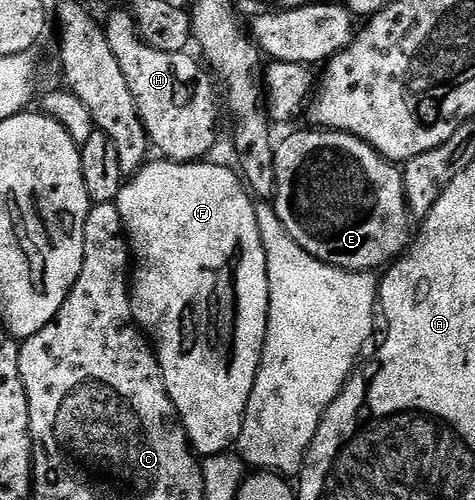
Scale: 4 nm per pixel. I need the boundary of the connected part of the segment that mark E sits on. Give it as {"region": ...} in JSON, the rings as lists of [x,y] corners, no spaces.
{"region":[[[306,129],[307,131],[295,131],[292,135],[287,135],[283,140],[278,140],[275,147],[275,194],[273,196],[273,206],[277,217],[281,217],[281,225],[289,229],[289,237],[301,245],[313,257],[325,261],[334,267],[340,267],[343,271],[361,271],[364,273],[374,272],[374,267],[386,268],[395,262],[400,255],[406,252],[413,239],[413,216],[407,207],[407,197],[405,195],[405,185],[403,184],[402,170],[366,143],[361,137],[350,135],[347,131],[325,131],[322,129]]]}

